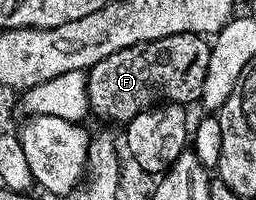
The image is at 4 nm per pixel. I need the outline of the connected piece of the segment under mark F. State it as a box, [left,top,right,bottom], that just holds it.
[87,33,212,123]

